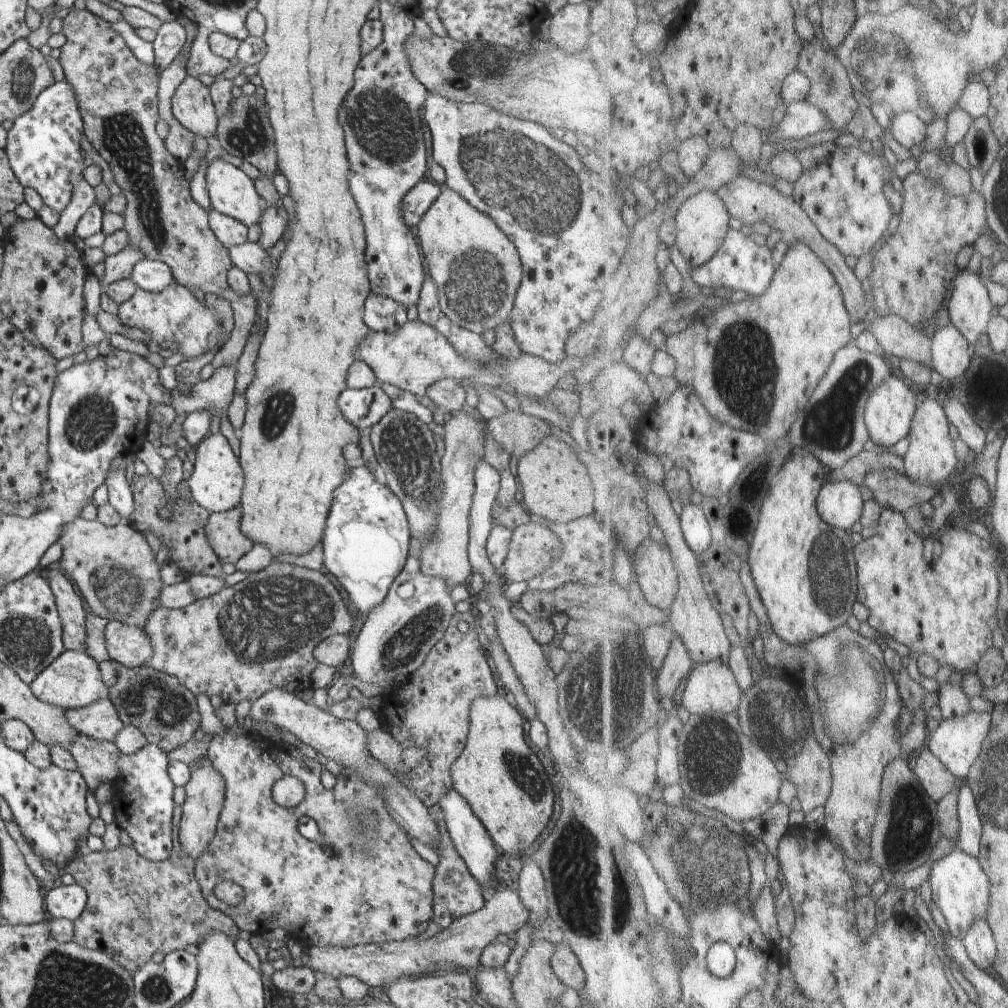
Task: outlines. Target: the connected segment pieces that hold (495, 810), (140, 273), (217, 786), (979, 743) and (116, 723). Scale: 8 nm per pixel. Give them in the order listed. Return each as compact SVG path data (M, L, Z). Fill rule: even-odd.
M501 692L492 696L478 696L470 704L470 727L468 741L462 754L450 768L453 789L468 802L474 815L482 822L492 842L505 857L530 854L542 839L542 834L552 818L554 794L552 784L546 776L546 770L540 764L540 758L532 752L524 740L525 717L520 716Z
M148 259L140 260L134 266L130 280L137 288L147 292L162 292L174 283L172 272L164 262Z
M202 760L198 766L191 768L190 781L185 785L186 801L182 805L179 842L180 848L188 858L198 860L200 854L207 850L212 838L216 835L220 810L224 805L225 784L220 772L210 764L210 760Z
M970 712L958 718L946 718L936 732L932 732L927 748L931 749L962 782L972 773L984 753L994 725L993 712Z
M108 694L100 696L85 708L65 710L64 716L79 735L97 741L114 743L124 728Z

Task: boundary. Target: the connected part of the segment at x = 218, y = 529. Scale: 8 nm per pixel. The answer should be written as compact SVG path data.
M236 506L233 510L220 513L210 513L205 536L209 546L222 563L236 565L236 562L252 550L252 540L242 534L240 520L242 510Z

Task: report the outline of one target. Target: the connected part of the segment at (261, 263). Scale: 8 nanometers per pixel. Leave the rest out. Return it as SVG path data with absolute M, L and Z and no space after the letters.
M247 241L237 246L230 246L229 256L233 266L240 268L246 274L266 276L266 280L272 286L278 263L270 262L267 250L264 250L258 241Z

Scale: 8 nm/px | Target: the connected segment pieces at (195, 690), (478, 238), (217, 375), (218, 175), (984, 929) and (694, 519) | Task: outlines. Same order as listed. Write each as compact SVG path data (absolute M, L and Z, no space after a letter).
M276 562L268 566L265 570L258 573L248 574L246 580L236 584L235 586L225 587L218 594L211 595L209 598L198 599L190 606L182 609L168 609L159 607L148 616L148 622L145 622L145 629L148 632L149 640L152 643L152 658L144 662L144 667L152 668L154 671L164 672L170 676L174 676L182 686L186 686L192 694L198 696L202 693L212 696L218 696L226 702L234 702L237 704L242 700L254 701L273 690L274 688L291 690L296 687L298 683L304 684L302 688L306 688L310 684L312 672L316 670L318 662L313 656L313 651L316 646L329 638L331 635L347 635L351 628L354 628L354 616L350 614L350 610L343 604L340 592L336 590L334 584L331 582L331 577L325 576L322 572L316 570L309 570L308 568L300 568L292 564L284 562Z
M445 185L442 186L441 194L436 198L436 201L428 208L428 211L422 220L418 222L418 238L420 246L422 247L422 254L424 254L424 271L432 276L432 282L436 284L436 290L439 291L440 310L443 311L444 316L450 319L455 326L463 327L464 330L474 331L475 334L483 335L485 331L496 330L498 326L508 323L510 314L512 312L513 303L515 300L516 292L521 284L522 268L521 259L516 249L516 246L508 239L508 236L492 221L486 214L479 212L474 206L471 206L460 194L454 190L448 189Z
M226 364L214 371L208 380L192 385L192 392L185 396L179 385L172 390L172 402L170 406L174 408L177 415L186 416L198 412L198 410L210 410L210 414L217 415L225 408L229 408L236 385L236 366Z
M214 159L209 165L205 165L205 172L206 186L208 186L208 195L212 204L211 208L214 208L220 214L242 222L248 228L261 221L266 205L255 188L255 182L243 170L224 160Z
M978 918L978 922L974 924L972 932L964 940L968 948L971 958L983 970L990 970L998 960L1000 954L998 942L994 934L994 930L988 919Z
M690 504L683 512L683 528L686 539L698 555L705 554L714 544L712 524L702 506Z

